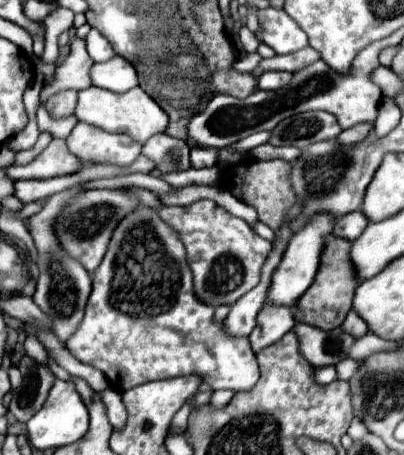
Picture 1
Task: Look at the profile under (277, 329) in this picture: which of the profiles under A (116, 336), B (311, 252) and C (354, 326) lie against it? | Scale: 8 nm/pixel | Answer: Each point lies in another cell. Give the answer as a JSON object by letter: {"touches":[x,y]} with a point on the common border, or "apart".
{"A":{"touches":[251,346]},"B":{"touches":[278,305]},"C":"apart"}

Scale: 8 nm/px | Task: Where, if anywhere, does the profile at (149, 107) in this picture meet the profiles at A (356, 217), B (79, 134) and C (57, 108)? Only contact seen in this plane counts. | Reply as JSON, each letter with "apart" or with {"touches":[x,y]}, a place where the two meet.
{"A":"apart","B":{"touches":[111,132]},"C":{"touches":[76,103]}}

